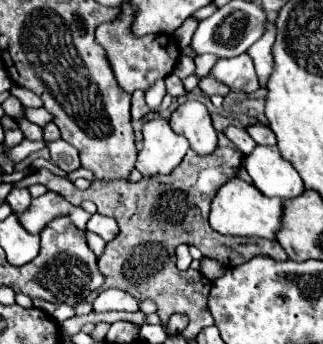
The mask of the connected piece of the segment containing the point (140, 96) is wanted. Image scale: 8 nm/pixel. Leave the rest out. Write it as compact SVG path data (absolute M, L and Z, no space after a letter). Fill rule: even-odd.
M143 90L133 92L133 102L131 102L131 116L133 116L133 120L139 120L139 118L143 118L149 112L151 110L145 104L145 92Z

